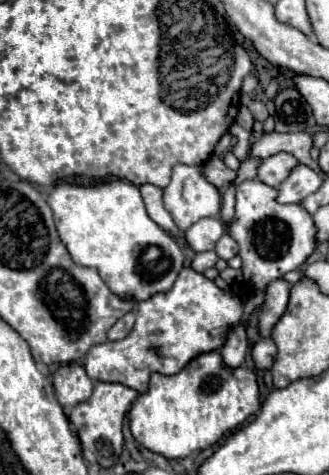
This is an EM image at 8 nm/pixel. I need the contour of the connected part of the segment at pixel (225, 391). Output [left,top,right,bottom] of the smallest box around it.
[129,354,259,458]

